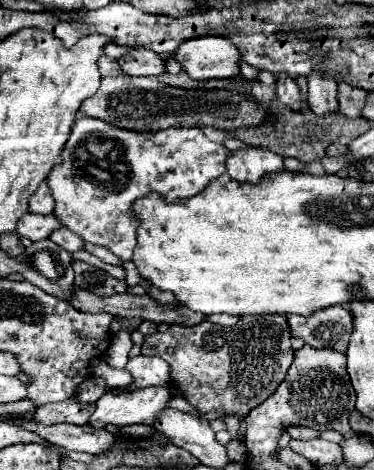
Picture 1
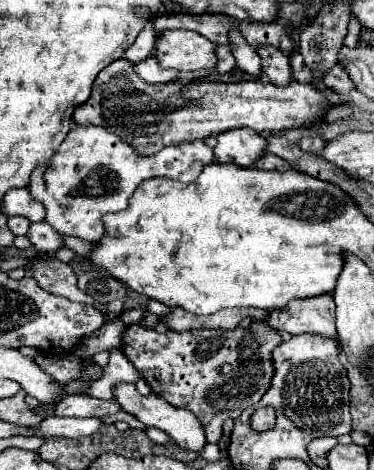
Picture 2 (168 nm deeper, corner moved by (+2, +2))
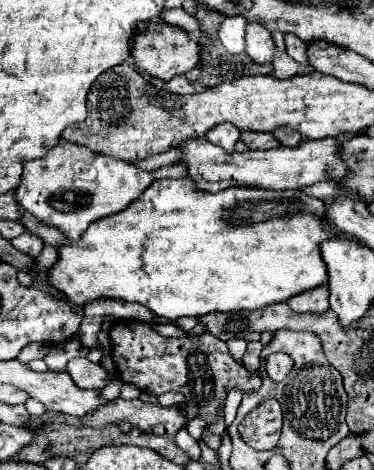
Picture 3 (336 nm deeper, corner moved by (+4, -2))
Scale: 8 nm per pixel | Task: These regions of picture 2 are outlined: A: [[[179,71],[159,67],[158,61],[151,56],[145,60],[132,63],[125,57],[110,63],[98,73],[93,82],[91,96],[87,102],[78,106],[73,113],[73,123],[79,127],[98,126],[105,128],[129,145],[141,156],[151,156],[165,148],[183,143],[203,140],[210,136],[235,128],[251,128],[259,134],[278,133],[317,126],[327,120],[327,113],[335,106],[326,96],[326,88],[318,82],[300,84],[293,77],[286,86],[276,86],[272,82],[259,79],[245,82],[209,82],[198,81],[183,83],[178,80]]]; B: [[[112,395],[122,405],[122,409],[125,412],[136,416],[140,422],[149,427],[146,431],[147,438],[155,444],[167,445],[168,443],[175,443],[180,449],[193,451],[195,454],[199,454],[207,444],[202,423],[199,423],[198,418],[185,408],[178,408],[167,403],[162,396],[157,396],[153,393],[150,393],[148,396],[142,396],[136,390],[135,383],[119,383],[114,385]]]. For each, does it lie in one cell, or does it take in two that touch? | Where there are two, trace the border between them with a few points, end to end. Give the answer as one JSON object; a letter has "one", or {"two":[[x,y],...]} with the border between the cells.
{"A":{"two":[[135,63],[134,71],[148,83],[162,84],[178,81]]},"B":{"two":[[149,427],[153,426],[165,431],[173,442]]}}

